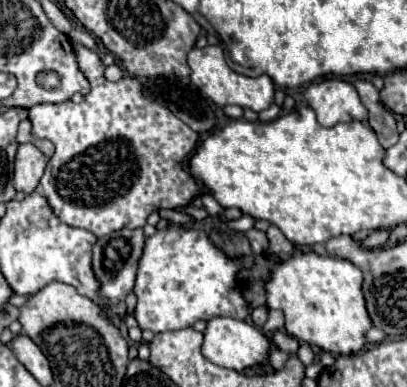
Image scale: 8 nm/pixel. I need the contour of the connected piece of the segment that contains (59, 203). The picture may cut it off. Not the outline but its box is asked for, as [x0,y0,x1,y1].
[29,44,201,236]

